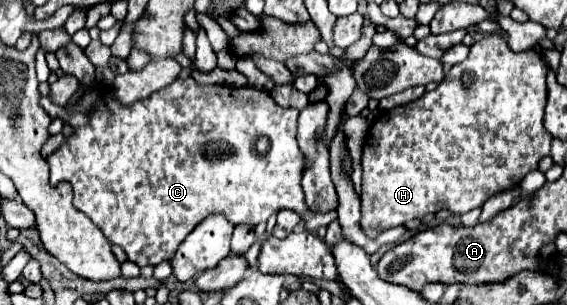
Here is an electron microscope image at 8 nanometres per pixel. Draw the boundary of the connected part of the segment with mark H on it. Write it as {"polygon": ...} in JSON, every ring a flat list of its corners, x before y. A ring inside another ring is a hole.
{"polygon":[[486,35,470,45,468,57,446,71,444,81,420,99,378,115,362,149,362,231,378,237,382,231,448,209,462,215,480,207,492,195,506,191,522,177,538,169,538,161,550,155,550,133,542,123,546,105,548,69,538,51,514,53,502,35]]}

